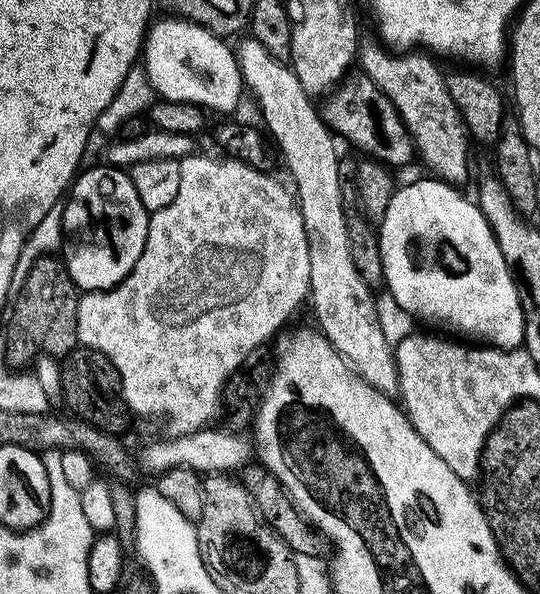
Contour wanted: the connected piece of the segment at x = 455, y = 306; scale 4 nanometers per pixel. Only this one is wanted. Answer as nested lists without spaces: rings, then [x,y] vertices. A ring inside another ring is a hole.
[[[421,179],[399,186],[386,207],[384,217],[378,222],[387,292],[398,299],[400,306],[413,318],[420,320],[421,317],[424,321],[445,325],[456,333],[465,333],[468,336],[465,338],[475,339],[488,347],[521,348],[524,344],[524,312],[512,272],[492,228],[475,200],[467,201],[459,193],[461,190],[447,181],[431,180]]]

